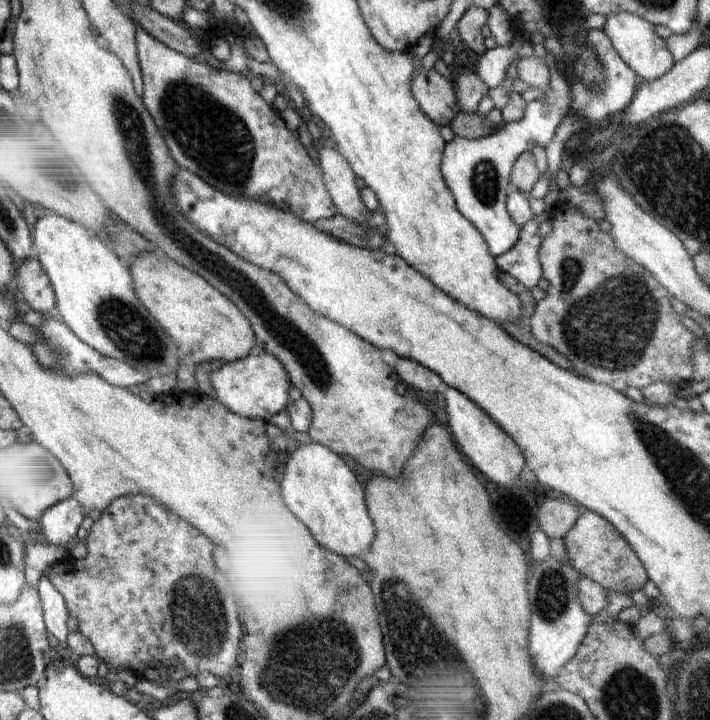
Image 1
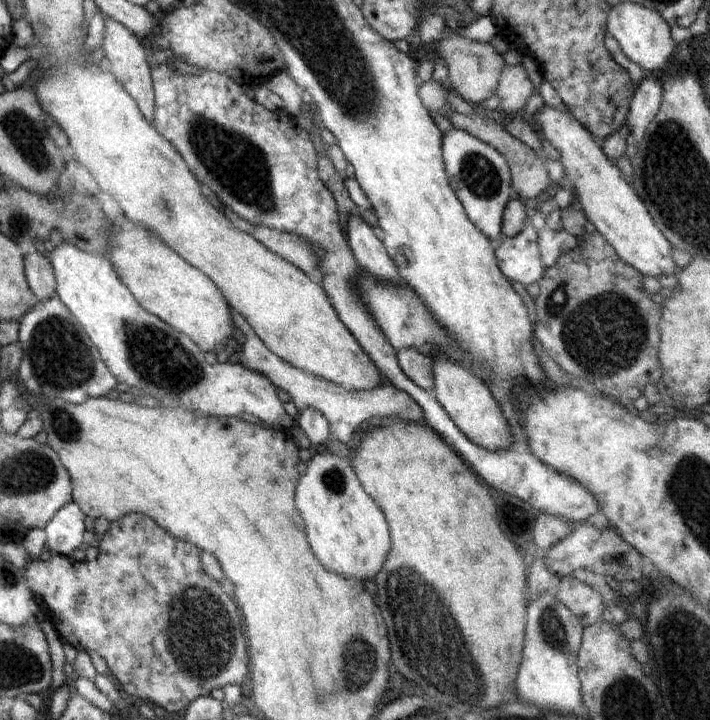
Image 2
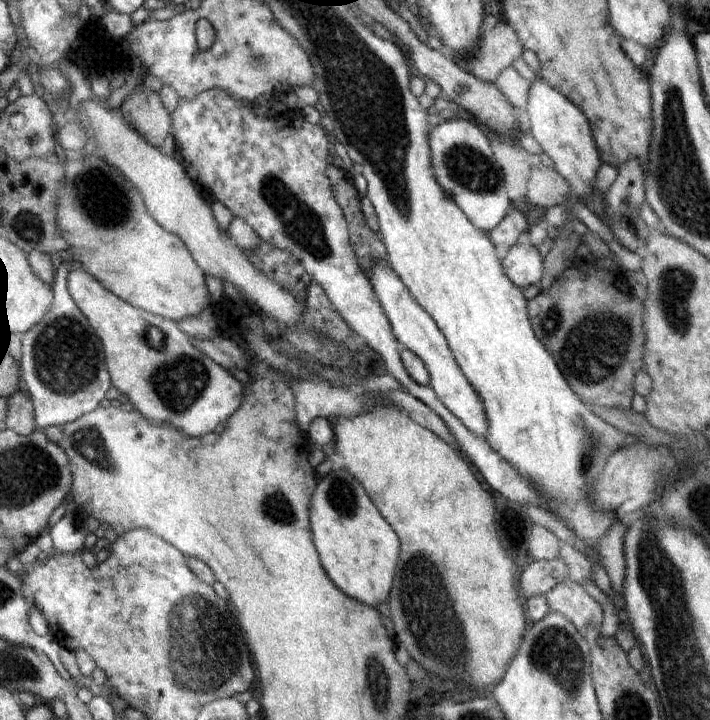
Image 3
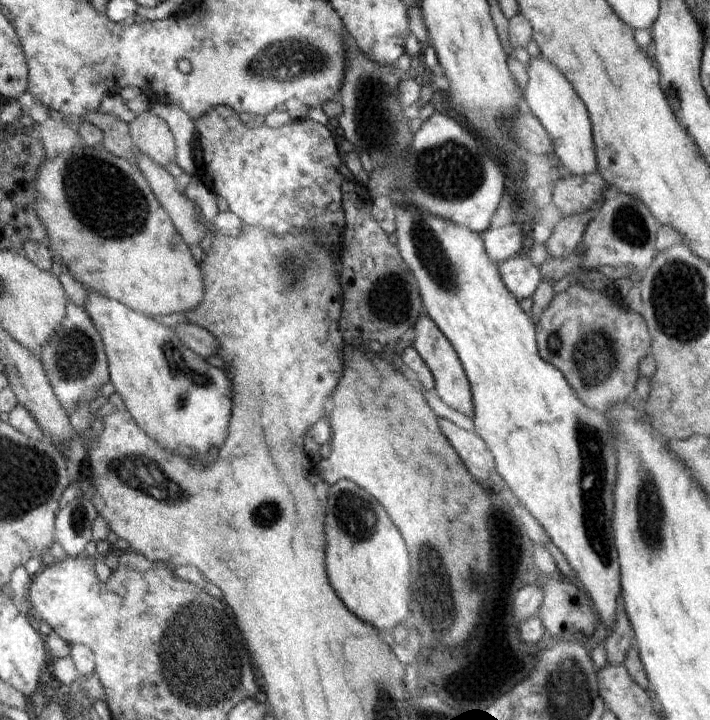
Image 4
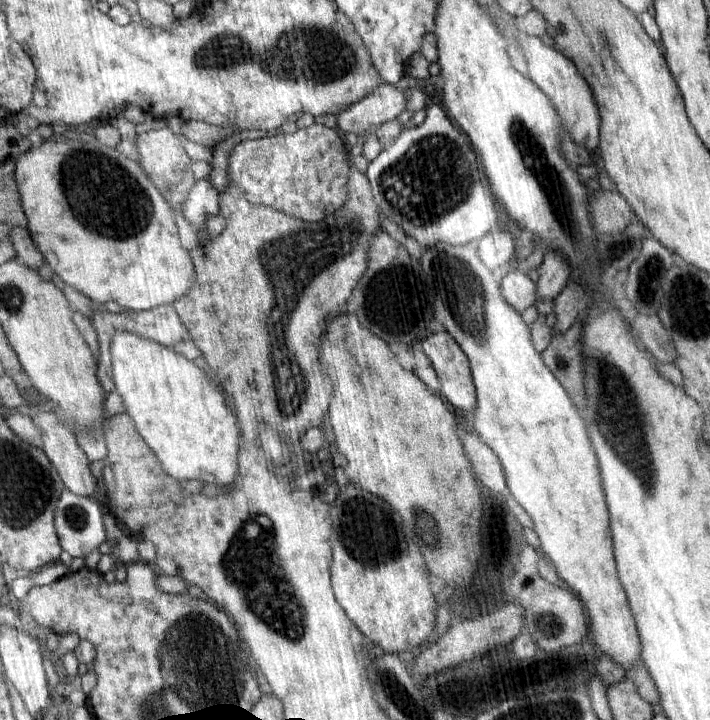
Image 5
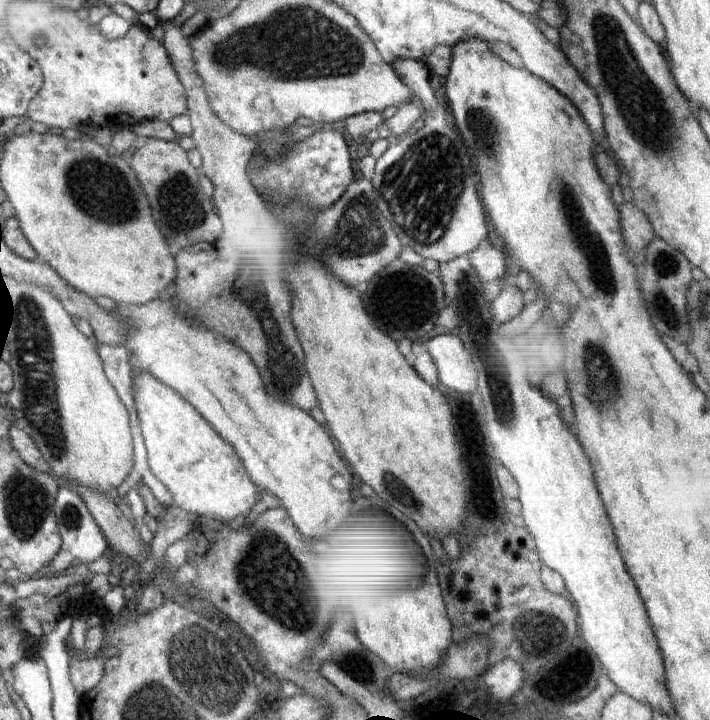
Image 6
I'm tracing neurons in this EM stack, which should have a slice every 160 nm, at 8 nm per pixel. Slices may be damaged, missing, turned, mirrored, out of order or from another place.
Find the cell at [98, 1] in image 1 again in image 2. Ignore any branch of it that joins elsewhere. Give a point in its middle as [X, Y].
[129, 56]

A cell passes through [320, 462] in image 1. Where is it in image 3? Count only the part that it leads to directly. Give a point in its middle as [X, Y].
[358, 550]

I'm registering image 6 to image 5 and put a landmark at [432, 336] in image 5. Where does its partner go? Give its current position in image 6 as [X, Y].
[432, 336]

